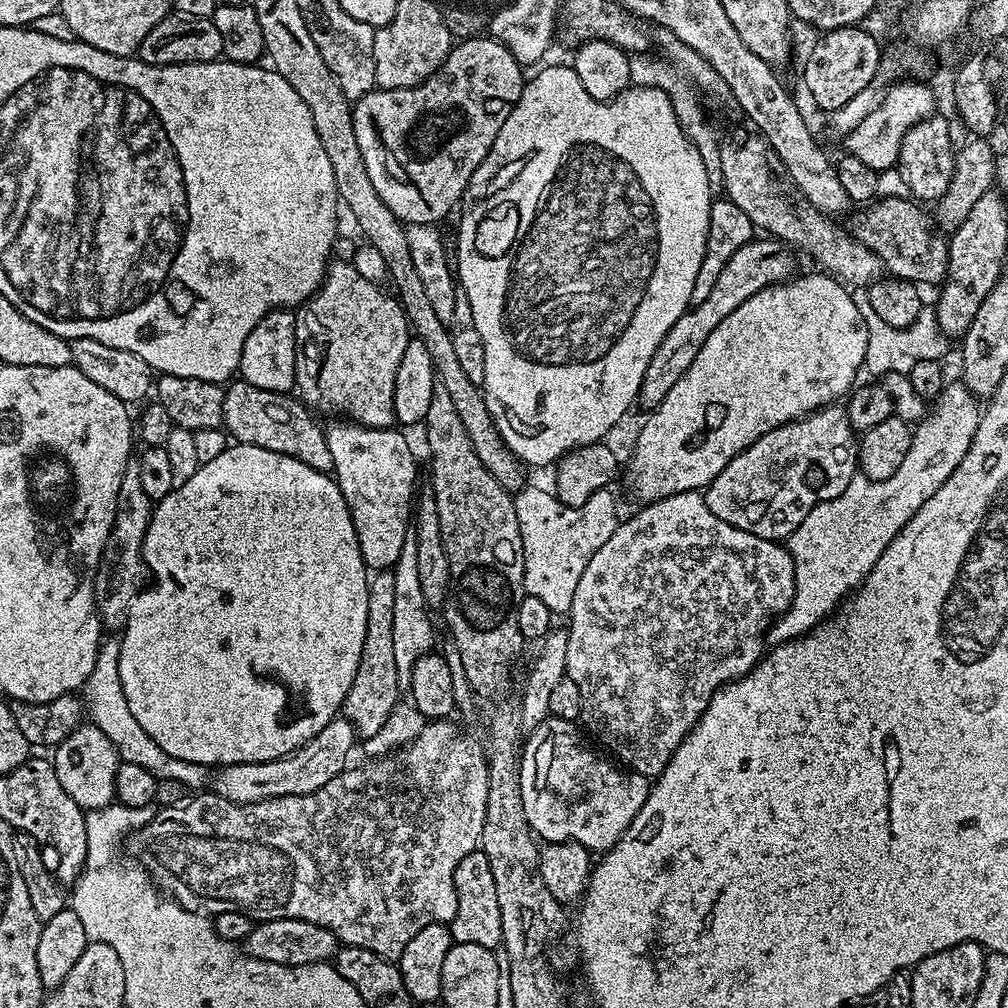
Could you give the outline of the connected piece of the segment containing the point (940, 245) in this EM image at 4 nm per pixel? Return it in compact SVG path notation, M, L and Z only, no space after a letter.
M908 196L877 199L863 209L864 216L853 222L850 232L855 240L878 254L885 269L895 279L908 280L917 286L940 286L948 279L948 240L938 231L929 213L927 216L919 207L923 208Z

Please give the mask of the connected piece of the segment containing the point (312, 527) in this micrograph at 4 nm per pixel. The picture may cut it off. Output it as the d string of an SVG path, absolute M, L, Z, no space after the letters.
M233 443L222 454L218 454L218 458L201 464L188 482L183 486L173 488L170 495L159 500L153 507L150 526L146 530L146 538L144 539L142 560L145 565L148 563L148 568L152 571L153 578L156 579L156 585L153 588L146 589L145 592L144 589L137 591L134 602L130 606L128 627L124 629L119 637L118 675L122 678L122 690L126 690L126 702L130 706L130 711L134 714L135 720L140 723L142 730L146 730L146 734L150 734L150 738L154 738L154 742L158 742L158 746L162 746L162 750L166 750L166 754L174 754L174 758L179 760L205 766L213 766L212 764L216 764L215 766L249 764L250 762L261 764L262 762L277 760L296 751L307 740L314 738L318 734L318 730L322 730L322 726L326 726L332 720L337 719L338 713L344 707L346 694L350 690L350 682L354 682L354 674L358 674L358 662L362 658L362 646L366 642L366 622L368 621L366 606L368 605L370 569L364 565L362 550L358 546L358 538L354 534L354 522L346 498L329 473L314 470L310 466L306 466L306 462L296 460L294 456L283 456L277 452L262 450L258 446L250 446L249 444Z

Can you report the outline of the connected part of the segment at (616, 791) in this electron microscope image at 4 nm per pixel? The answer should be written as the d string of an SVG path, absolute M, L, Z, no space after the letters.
M549 715L547 720L527 733L520 757L522 810L526 810L526 822L541 841L553 844L573 840L593 853L603 854L620 841L630 822L634 822L634 814L642 810L648 797L650 780L640 772L629 771L628 776L623 776L611 759L603 760L580 737L581 729L576 727L573 721Z

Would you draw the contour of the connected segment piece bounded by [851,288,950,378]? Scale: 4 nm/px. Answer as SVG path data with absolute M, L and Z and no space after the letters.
M852 288L851 297L854 301L854 306L858 309L858 314L862 315L862 320L867 328L866 358L864 359L866 372L869 371L872 374L876 374L878 378L890 373L907 375L914 368L915 363L924 360L941 361L944 355L947 354L950 340L938 326L935 305L921 305L915 322L908 328L898 328L887 325L875 313L874 306L870 303L867 288Z

